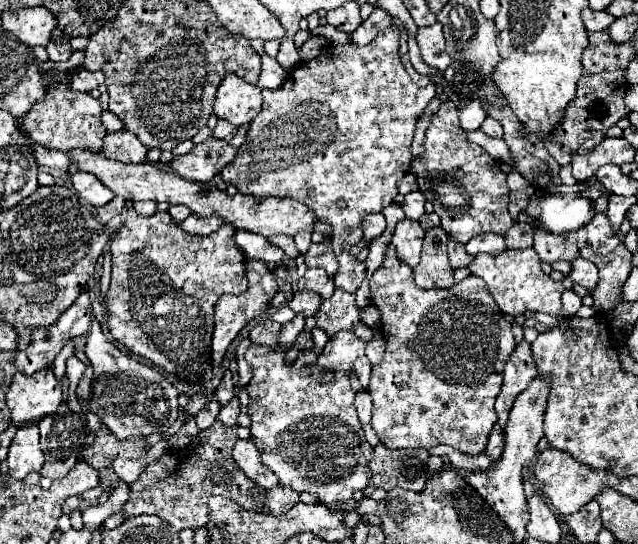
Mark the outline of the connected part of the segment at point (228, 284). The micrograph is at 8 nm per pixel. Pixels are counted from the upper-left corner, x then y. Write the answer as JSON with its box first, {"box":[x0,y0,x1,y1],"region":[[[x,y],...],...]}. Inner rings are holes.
{"box":[105,202,247,384],"region":[[[125,202],[125,208],[125,222],[111,240],[111,284],[105,294],[109,330],[117,342],[161,366],[165,372],[177,374],[187,382],[205,384],[213,376],[209,354],[213,306],[221,294],[241,294],[247,290],[247,278],[243,278],[245,254],[235,242],[235,228],[223,224],[213,234],[197,236],[185,232],[167,212],[155,212],[145,218],[135,212],[131,202]]]}

